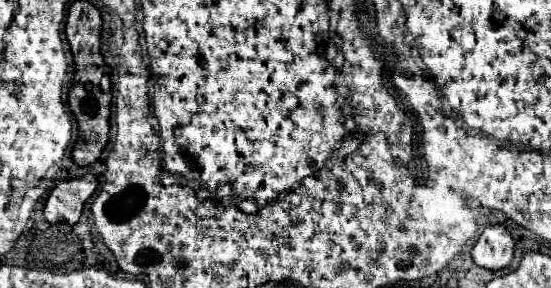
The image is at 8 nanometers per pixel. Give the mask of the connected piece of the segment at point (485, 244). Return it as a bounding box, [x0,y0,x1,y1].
[471,225,515,271]

